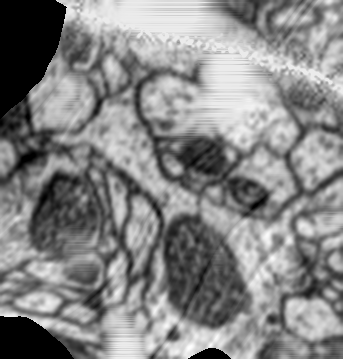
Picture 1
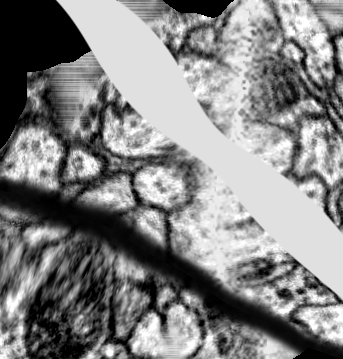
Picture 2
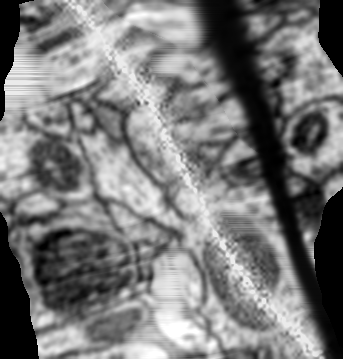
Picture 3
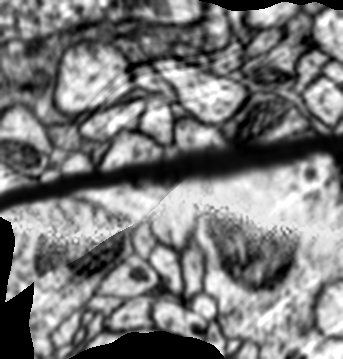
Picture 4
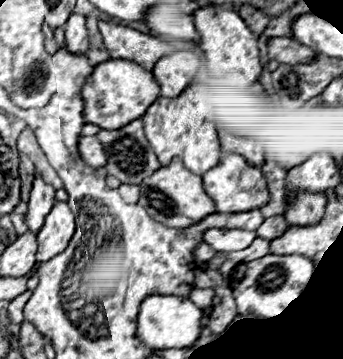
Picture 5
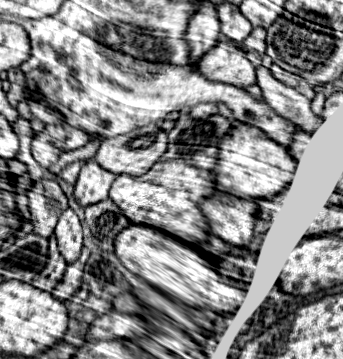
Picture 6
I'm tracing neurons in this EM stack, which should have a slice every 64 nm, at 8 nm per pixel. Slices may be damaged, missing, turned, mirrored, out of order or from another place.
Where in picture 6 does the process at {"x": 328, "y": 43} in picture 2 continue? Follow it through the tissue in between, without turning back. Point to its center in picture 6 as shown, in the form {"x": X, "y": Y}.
{"x": 69, "y": 232}

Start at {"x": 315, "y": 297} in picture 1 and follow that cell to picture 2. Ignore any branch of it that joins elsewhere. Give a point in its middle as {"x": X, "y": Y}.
{"x": 341, "y": 322}

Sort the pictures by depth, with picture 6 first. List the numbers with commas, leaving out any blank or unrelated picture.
6, 4, 1, 5, 3, 2

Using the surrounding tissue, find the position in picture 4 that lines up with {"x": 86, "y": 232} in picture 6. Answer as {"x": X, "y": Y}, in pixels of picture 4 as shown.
{"x": 300, "y": 106}

